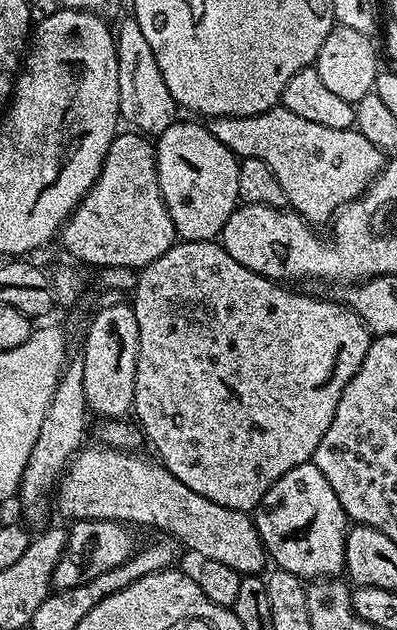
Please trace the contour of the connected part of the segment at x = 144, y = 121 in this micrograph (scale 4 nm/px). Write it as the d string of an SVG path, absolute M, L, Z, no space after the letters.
M127 17L120 27L117 27L115 37L115 48L117 49L117 89L119 90L119 118L130 130L148 137L157 137L161 133L165 133L165 129L169 129L169 125L176 122L177 104L175 98L169 93L169 85L165 85L165 81L161 77L161 69L157 69L157 57L153 57L153 49L149 49L149 41L145 41L145 33L141 33L141 25L137 25L137 21L133 17Z

